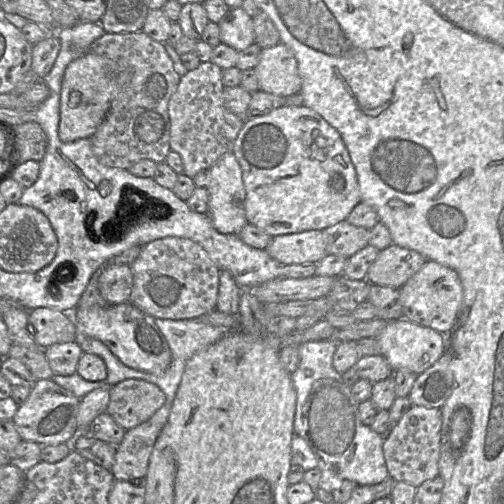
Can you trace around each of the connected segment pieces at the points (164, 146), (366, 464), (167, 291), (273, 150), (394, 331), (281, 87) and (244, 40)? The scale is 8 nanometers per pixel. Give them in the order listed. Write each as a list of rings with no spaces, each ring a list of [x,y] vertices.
[[[143,31],[129,33],[105,32],[89,46],[89,51],[114,61],[119,70],[131,72],[131,80],[119,91],[96,132],[90,137],[91,149],[99,162],[112,168],[129,169],[140,160],[149,159],[156,163],[165,162],[170,151],[170,120],[168,102],[177,88],[180,77],[166,52],[164,43],[149,37]]]
[[[331,339],[301,344],[298,347],[298,368],[290,374],[296,391],[293,432],[306,441],[317,459],[317,467],[321,470],[319,487],[326,492],[338,488],[343,480],[351,480],[358,485],[374,485],[389,476],[382,449],[383,436],[362,423],[358,410],[359,403],[354,399],[351,387],[345,384],[342,375],[333,367],[332,358],[337,345],[338,343]]]
[[[181,237],[153,240],[130,265],[133,275],[129,301],[154,318],[187,320],[216,309],[221,270],[198,243]]]
[[[283,105],[265,114],[246,117],[232,152],[242,171],[247,221],[273,237],[307,230],[324,230],[345,220],[361,201],[356,170],[344,140],[321,115],[304,105]]]
[[[404,318],[388,321],[376,338],[381,347],[380,354],[394,371],[406,368],[418,375],[432,366],[444,353],[444,334]]]
[[[282,42],[262,48],[254,67],[259,90],[289,96],[301,89],[301,77],[294,52]]]
[[[230,8],[217,23],[220,29],[220,41],[241,51],[254,43],[253,20],[243,8]]]

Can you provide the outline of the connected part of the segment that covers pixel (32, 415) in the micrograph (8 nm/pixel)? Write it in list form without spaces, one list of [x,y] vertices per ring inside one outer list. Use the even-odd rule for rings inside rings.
[[[39,379],[32,386],[26,401],[19,405],[12,420],[22,440],[40,445],[71,443],[78,435],[76,417],[80,399],[51,379]]]

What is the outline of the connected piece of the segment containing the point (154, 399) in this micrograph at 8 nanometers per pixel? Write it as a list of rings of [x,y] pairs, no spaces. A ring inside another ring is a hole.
[[[127,379],[110,388],[106,412],[124,430],[149,420],[166,397],[155,384],[142,379]]]

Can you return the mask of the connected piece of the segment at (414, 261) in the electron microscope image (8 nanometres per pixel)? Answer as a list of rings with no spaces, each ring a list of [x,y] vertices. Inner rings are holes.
[[[392,243],[379,251],[365,279],[371,284],[400,288],[426,261],[419,252]]]

